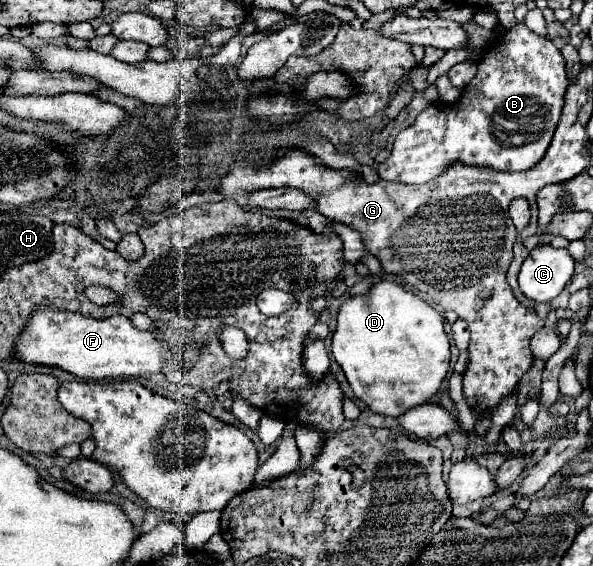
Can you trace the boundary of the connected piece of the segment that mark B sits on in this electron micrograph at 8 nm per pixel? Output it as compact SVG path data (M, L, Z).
M522 22L514 28L500 34L480 56L478 72L462 90L462 96L452 102L434 102L424 112L418 114L416 122L402 130L396 140L392 154L386 162L378 166L380 178L388 182L402 182L402 184L426 184L440 172L446 172L452 164L468 164L468 166L484 166L502 172L522 172L526 168L536 166L548 144L552 142L556 124L562 114L564 94L568 88L568 76L564 68L562 52L550 42L548 36L540 36L528 30Z

